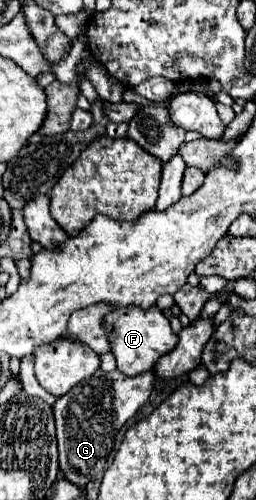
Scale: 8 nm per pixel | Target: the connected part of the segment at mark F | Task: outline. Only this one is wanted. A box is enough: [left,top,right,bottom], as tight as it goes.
[105,305,177,377]

